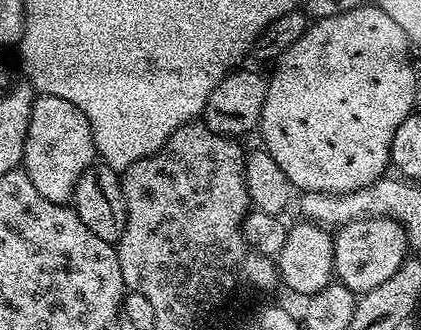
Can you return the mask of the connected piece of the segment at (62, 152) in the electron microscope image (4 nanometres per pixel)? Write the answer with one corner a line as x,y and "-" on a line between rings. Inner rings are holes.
40,94
32,101
21,168
45,200
70,203
77,180
81,180
96,158
93,132
81,108
69,104
69,100
61,100
59,94

